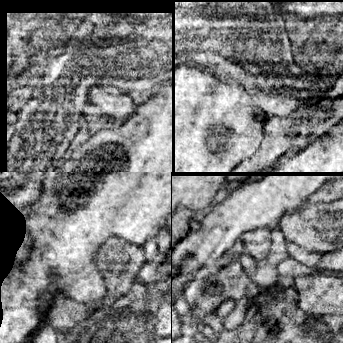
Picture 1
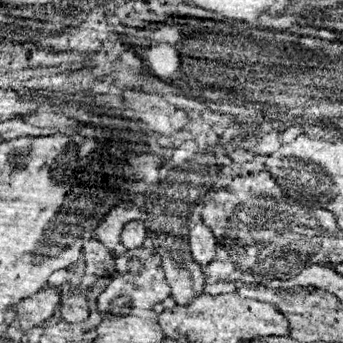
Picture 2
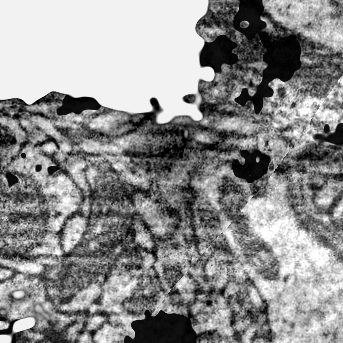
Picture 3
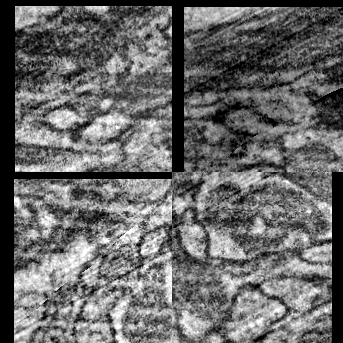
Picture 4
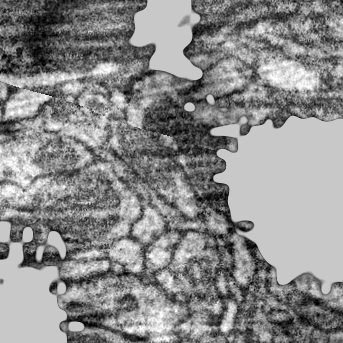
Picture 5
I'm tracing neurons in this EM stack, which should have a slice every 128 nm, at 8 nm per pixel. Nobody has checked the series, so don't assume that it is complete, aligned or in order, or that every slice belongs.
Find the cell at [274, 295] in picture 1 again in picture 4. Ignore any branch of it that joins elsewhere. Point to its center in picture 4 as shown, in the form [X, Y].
[252, 315]

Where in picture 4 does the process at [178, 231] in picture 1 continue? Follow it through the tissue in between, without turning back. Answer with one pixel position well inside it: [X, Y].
[149, 245]

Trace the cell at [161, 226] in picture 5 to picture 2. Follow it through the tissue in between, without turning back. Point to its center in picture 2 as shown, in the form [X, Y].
[202, 244]

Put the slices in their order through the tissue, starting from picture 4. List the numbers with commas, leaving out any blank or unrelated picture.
4, 3, 2, 5, 1

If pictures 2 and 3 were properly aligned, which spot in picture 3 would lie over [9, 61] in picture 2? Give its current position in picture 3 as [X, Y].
[300, 87]

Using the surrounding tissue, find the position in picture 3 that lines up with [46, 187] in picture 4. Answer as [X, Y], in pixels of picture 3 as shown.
[300, 188]

